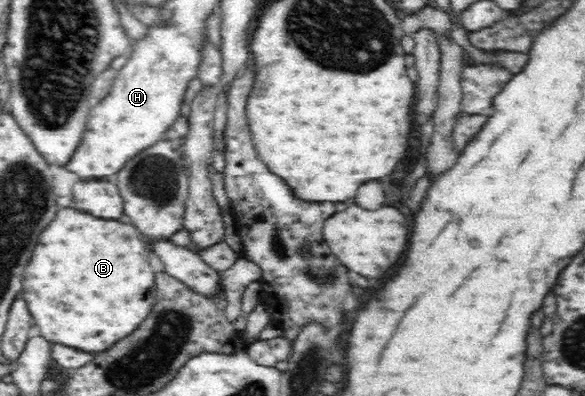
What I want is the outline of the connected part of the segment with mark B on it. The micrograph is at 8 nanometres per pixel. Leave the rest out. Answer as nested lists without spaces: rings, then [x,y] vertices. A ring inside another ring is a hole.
[[[113,178],[79,179],[73,185],[73,197],[75,208],[60,207],[56,219],[40,235],[32,259],[24,271],[22,295],[44,339],[88,353],[98,353],[112,347],[118,339],[130,335],[148,317],[156,303],[156,274],[148,259],[148,242],[140,239],[140,233],[132,225],[112,221],[120,219],[123,213],[123,199]]]

